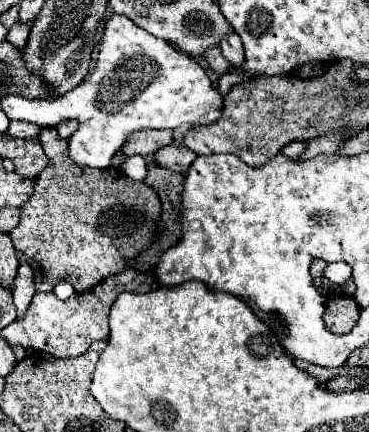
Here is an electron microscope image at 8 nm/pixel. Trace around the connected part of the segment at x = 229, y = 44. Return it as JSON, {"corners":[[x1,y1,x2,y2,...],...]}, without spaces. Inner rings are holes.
{"corners":[[237,34,225,36,225,38,221,40,221,52,223,52,223,58,225,58,233,68,241,68,241,66,245,64,243,46,241,46]]}

